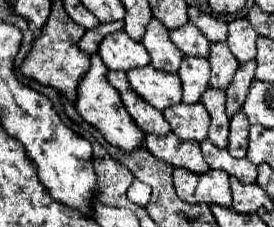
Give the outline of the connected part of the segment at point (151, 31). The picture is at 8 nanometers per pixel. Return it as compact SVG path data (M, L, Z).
M152 18L148 28L146 28L146 34L142 38L142 44L146 46L148 54L150 54L150 64L156 68L156 70L164 70L164 72L178 72L180 68L180 62L182 62L182 52L170 42L170 36L168 36L168 28Z

